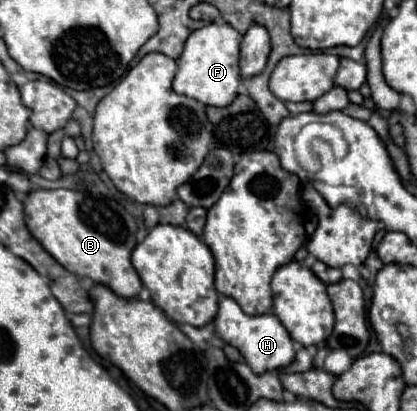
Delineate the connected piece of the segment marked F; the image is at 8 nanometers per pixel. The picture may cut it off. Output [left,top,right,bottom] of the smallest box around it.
[173,21,241,107]

